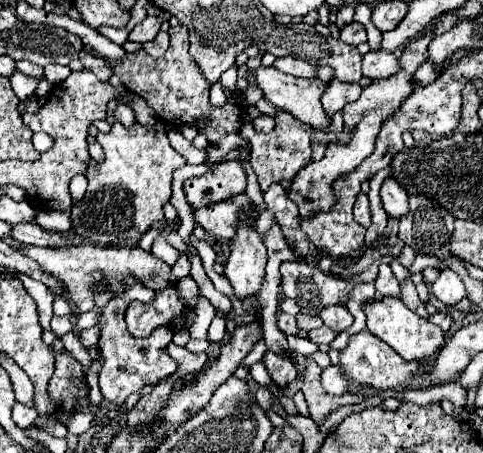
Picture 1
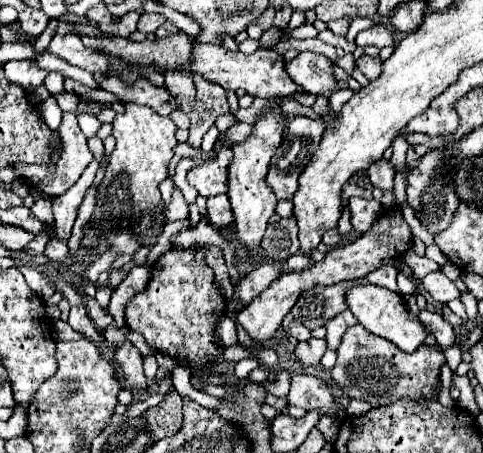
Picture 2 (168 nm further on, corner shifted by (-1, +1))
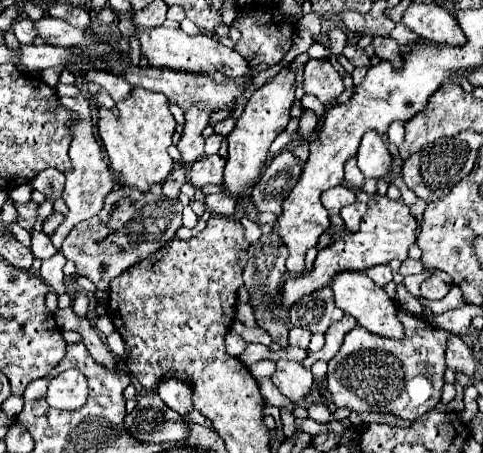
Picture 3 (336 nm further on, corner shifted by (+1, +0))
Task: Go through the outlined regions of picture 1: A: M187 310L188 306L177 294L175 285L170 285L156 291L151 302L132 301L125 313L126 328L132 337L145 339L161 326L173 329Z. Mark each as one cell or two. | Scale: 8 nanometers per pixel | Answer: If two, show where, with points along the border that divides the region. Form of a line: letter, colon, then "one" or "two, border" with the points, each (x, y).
A: one

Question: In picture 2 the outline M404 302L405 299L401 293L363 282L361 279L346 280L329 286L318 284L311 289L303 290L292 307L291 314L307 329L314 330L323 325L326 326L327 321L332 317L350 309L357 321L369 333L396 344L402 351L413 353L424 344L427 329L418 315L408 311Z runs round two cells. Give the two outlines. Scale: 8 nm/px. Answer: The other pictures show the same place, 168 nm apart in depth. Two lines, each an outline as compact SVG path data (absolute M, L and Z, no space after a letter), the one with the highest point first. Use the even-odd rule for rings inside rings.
M346 280L335 285L315 285L303 290L291 314L307 329L314 330L326 326L327 321L348 309L346 295L350 288L361 285L363 281Z
M366 281L362 282L361 285L350 288L346 295L348 309L352 311L357 321L369 333L396 344L402 351L413 353L420 345L424 344L427 329L418 315L408 311L404 302L405 299L401 293L372 285Z

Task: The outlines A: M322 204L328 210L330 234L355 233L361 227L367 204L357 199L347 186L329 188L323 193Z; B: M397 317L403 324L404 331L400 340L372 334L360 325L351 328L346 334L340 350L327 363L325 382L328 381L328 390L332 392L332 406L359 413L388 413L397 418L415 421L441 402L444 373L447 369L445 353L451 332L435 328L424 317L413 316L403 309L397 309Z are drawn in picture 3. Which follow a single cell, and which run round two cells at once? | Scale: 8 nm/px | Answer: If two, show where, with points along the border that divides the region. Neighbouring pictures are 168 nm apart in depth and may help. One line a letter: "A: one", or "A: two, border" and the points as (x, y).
A: two, border (356, 198), (351, 203), (346, 204), (339, 212), (346, 231)
B: one

